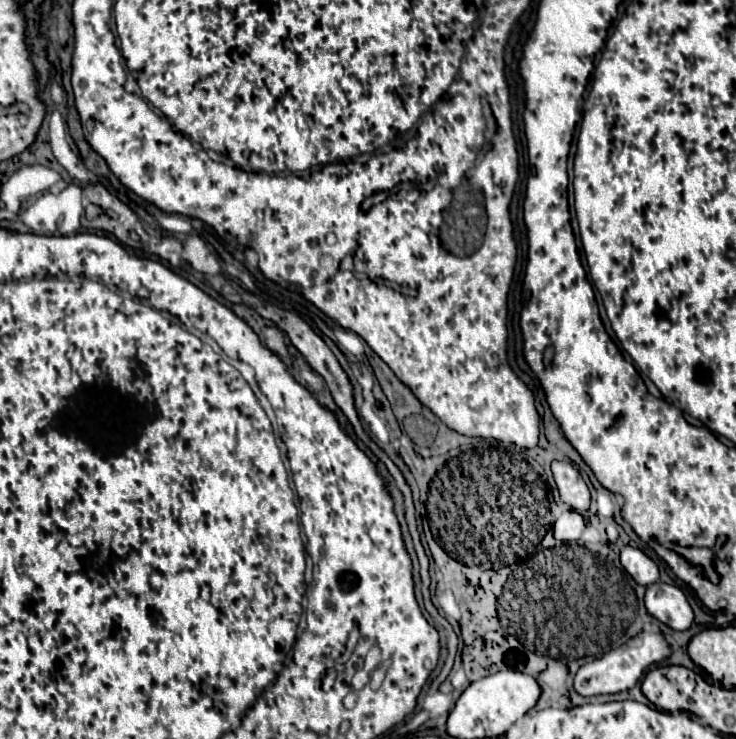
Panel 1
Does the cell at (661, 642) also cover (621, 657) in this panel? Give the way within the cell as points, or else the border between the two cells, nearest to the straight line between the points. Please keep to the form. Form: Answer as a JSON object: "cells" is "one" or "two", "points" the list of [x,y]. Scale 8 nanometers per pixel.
{"cells":"one","points":[[645,650],[625,652]]}

